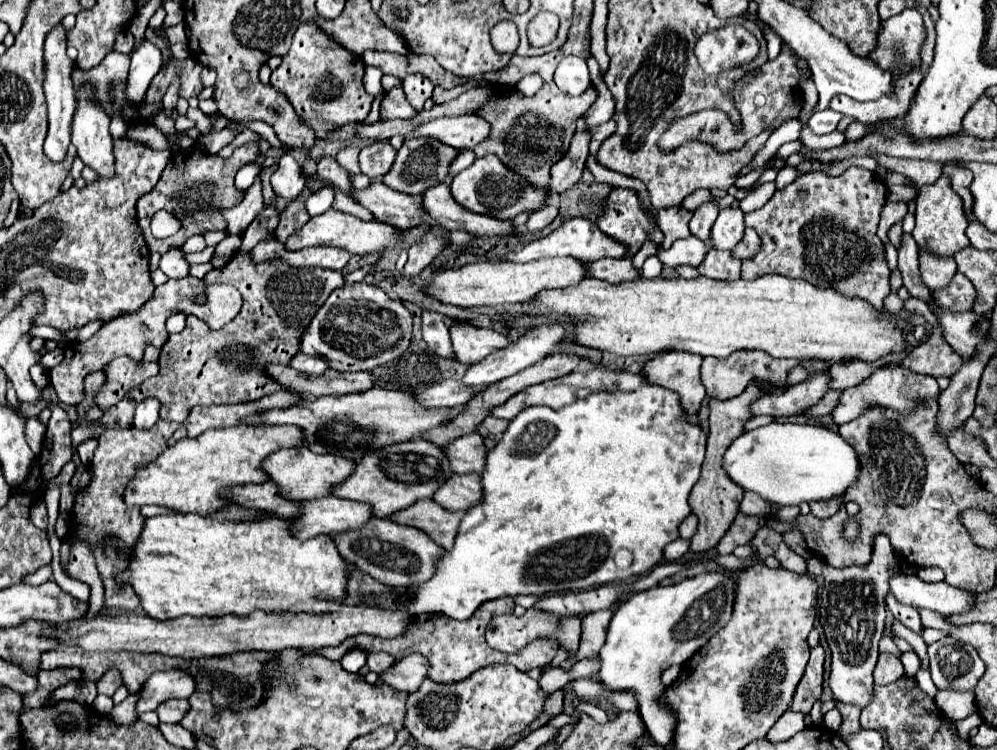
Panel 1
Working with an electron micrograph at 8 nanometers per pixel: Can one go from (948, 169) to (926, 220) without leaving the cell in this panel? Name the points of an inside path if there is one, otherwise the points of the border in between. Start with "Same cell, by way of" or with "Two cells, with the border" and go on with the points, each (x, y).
Two cells, with the border (941, 174), (950, 178), (951, 188), (963, 201), (963, 210), (968, 219), (971, 220)

